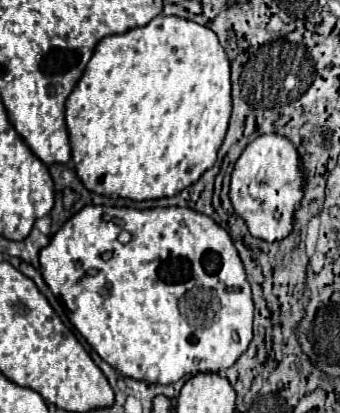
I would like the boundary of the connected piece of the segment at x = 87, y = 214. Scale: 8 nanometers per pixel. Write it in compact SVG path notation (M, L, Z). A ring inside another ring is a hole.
M85 206L81 212L77 212L73 218L69 218L59 228L59 232L51 238L49 246L45 246L41 250L41 268L39 270L41 270L41 276L45 278L47 286L51 288L51 292L65 302L65 306L69 310L71 324L81 332L81 336L87 340L87 344L111 368L115 368L121 376L127 376L127 378L133 378L133 380L143 380L143 382L149 382L149 384L173 384L183 376L195 376L195 374L201 374L201 372L221 374L227 368L231 368L243 352L247 352L247 346L253 340L253 312L255 312L255 306L253 306L253 300L251 300L251 288L249 288L243 264L241 264L239 254L237 254L237 250L233 246L233 240L215 220L211 220L209 216L199 214L195 210L189 210L189 208L133 210L133 208ZM123 230L133 234L133 240L129 244L121 244L117 240L117 234L123 232ZM205 286L209 286L209 292L215 292L219 300L215 298L215 294L209 300L205 298L205 294L197 294L197 292L205 292L203 290ZM207 302L215 304L215 318L209 316L211 306L207 306Z

